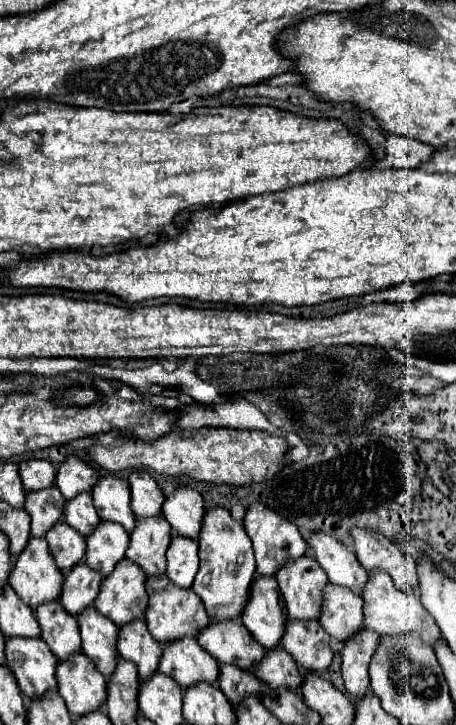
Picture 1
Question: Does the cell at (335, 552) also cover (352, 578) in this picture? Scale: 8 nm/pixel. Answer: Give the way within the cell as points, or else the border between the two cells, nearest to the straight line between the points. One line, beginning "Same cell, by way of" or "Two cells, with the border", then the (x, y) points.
Same cell, by way of (341, 566)

